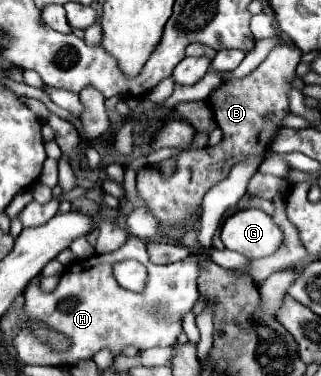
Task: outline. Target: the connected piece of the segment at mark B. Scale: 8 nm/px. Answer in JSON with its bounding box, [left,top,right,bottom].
[136,41,302,229]

